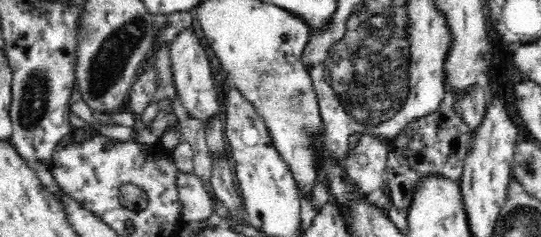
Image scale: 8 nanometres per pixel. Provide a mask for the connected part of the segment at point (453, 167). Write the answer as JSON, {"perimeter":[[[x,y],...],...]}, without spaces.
{"perimeter":[[[450,98],[442,100],[435,112],[410,120],[395,139],[390,141],[391,149],[387,155],[385,185],[388,187],[393,206],[408,214],[417,188],[420,188],[423,180],[430,175],[439,175],[458,183],[469,141],[470,129],[464,123],[460,108],[454,106],[454,101]]]}

